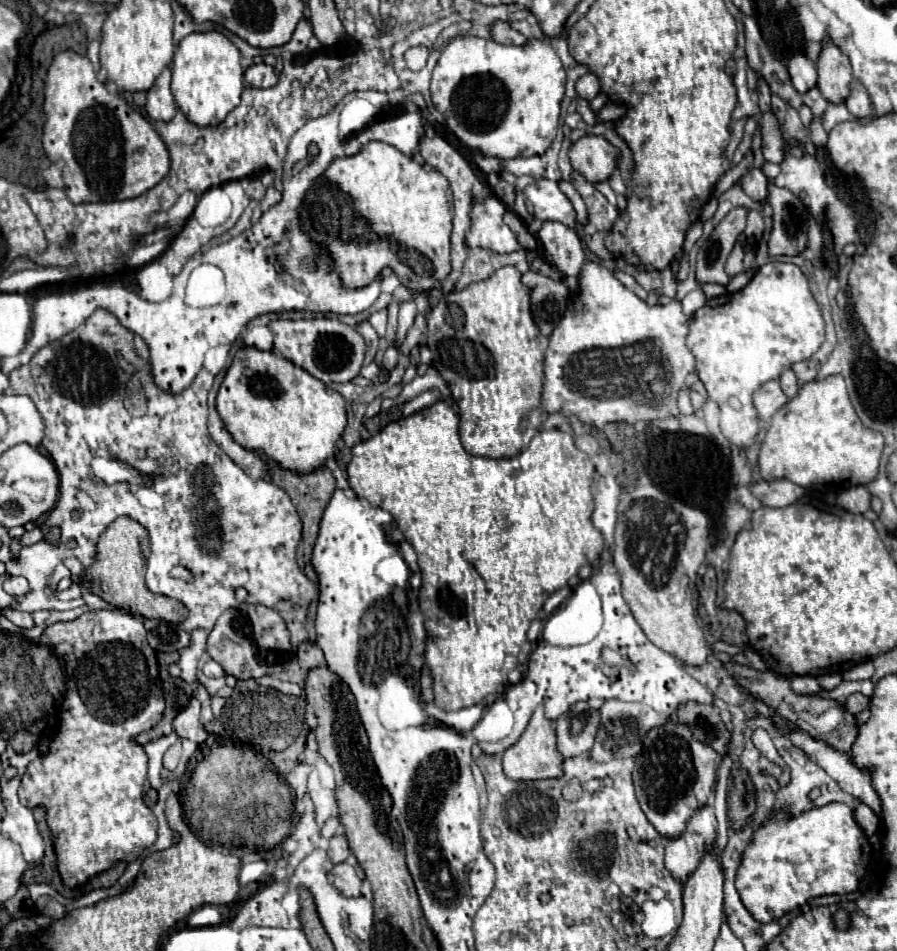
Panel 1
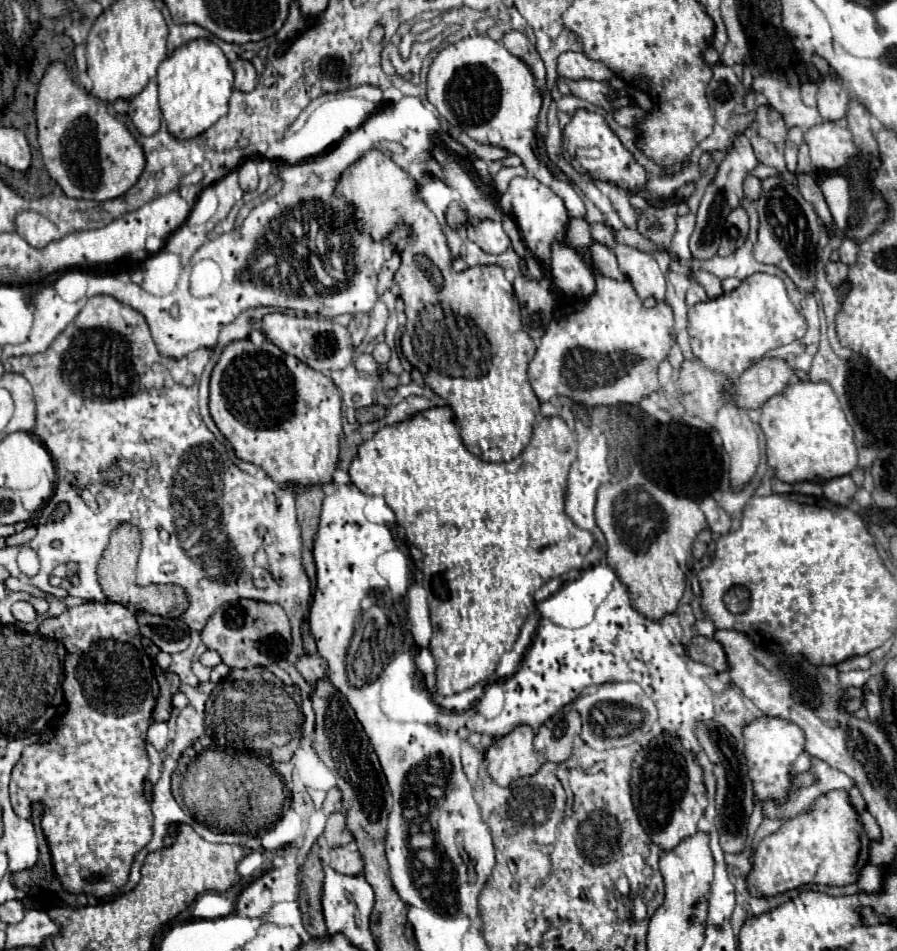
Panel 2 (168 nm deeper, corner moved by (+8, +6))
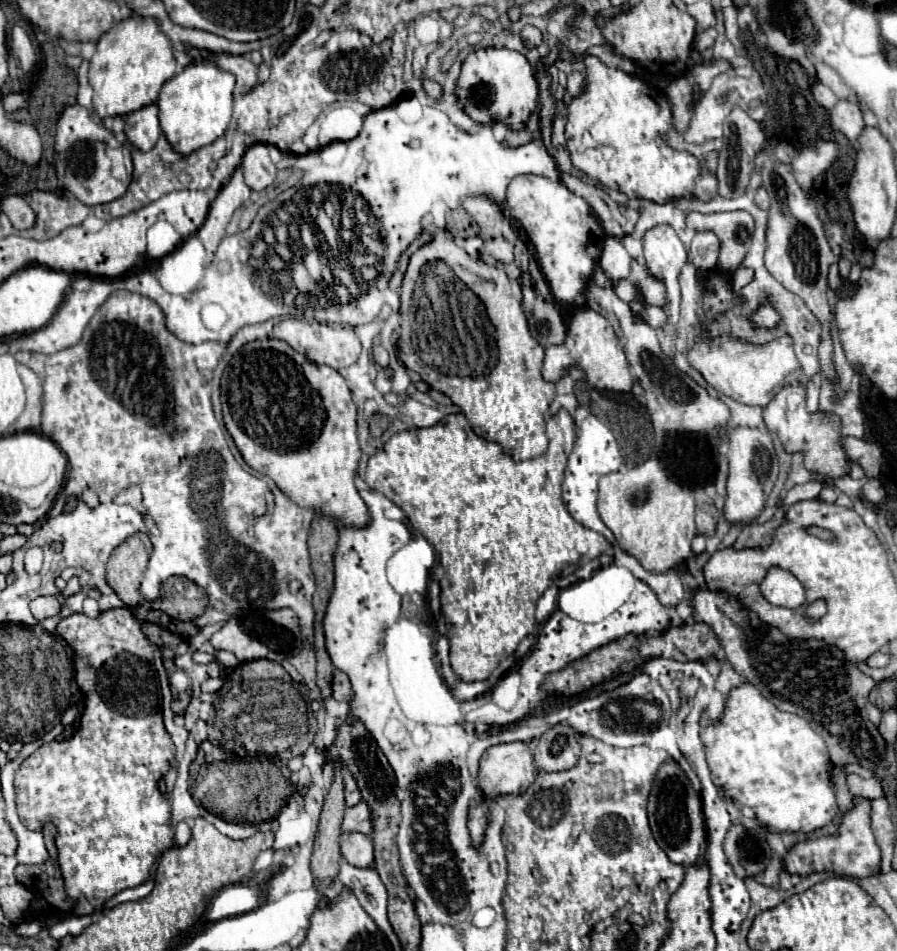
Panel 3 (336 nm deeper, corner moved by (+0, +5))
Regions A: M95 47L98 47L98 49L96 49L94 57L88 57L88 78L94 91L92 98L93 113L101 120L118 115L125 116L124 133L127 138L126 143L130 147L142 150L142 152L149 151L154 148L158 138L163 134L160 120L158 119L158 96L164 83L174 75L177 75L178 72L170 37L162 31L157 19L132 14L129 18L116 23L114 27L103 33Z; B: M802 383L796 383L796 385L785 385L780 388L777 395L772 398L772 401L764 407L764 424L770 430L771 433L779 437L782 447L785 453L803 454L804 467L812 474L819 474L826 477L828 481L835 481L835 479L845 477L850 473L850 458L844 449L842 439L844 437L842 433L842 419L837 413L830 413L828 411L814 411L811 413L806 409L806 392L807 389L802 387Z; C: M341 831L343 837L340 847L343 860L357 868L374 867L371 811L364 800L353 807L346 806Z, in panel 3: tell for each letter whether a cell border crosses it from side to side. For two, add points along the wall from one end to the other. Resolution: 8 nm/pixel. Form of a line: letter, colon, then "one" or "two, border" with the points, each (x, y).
A: two, border (156, 102), (145, 104), (124, 115)
B: one
C: two, border (343, 834), (356, 831), (370, 836)

